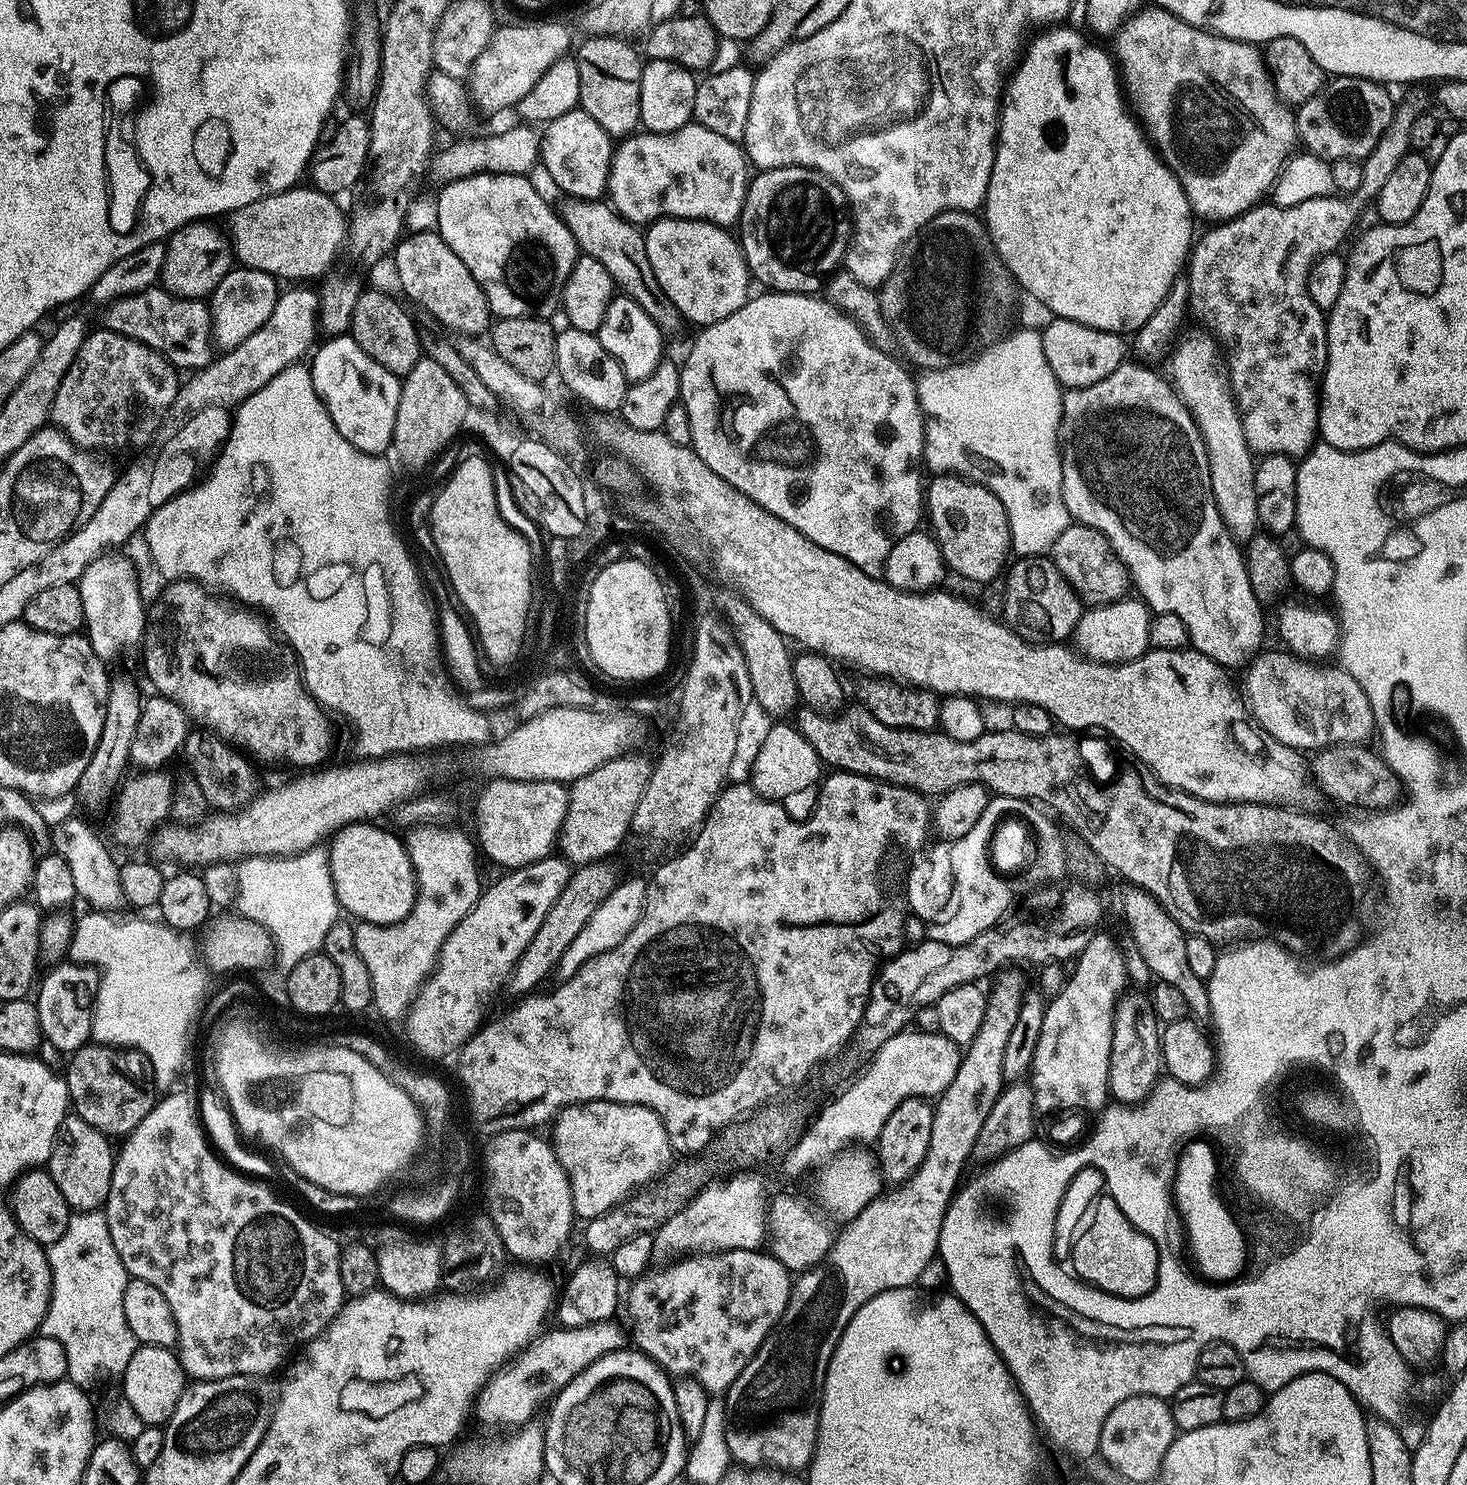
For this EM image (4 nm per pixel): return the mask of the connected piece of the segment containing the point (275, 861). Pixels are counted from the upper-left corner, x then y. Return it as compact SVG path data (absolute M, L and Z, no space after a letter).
M309 848L295 858L248 858L243 861L238 910L272 933L279 963L292 968L302 958L323 949L326 930L341 915L328 869L328 853Z

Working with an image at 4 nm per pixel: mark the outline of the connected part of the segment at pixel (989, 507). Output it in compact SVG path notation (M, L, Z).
M936 474L931 478L932 485L929 488L927 485L926 488L926 516L932 519L931 531L934 533L936 545L940 547L940 553L944 556L945 565L951 571L953 568L962 579L973 580L976 584L984 584L987 580L994 579L996 575L999 577L1005 571L1012 543L1012 532L1008 529L1008 515L1002 502L998 502L998 498L988 488L962 476Z

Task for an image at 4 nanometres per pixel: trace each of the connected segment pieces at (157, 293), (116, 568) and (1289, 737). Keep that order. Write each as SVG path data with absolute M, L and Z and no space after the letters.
M162 286L143 288L129 296L118 296L104 312L103 327L109 332L133 336L143 344L158 350L177 369L199 370L210 359L210 321L208 304L204 300L183 300Z
M116 554L95 556L78 581L83 627L94 652L105 662L110 662L127 644L139 645L146 623L146 604L140 601L136 568L126 557L112 555Z
M1264 650L1257 655L1251 664L1247 665L1243 673L1242 696L1249 708L1251 717L1263 731L1278 742L1297 750L1312 748L1311 750L1323 750L1337 744L1360 746L1365 743L1368 735L1373 734L1376 728L1376 719L1372 713L1370 702L1354 682L1354 678L1342 666L1327 668L1327 663L1313 662L1308 658L1301 658L1287 650L1281 652L1268 652Z

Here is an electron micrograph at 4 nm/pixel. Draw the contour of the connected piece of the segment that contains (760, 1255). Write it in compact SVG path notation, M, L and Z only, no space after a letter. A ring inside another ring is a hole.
M751 1248L698 1254L664 1271L668 1270L656 1281L642 1278L631 1285L632 1293L626 1296L626 1308L628 1304L636 1319L636 1326L630 1330L631 1339L639 1351L646 1353L673 1377L696 1379L709 1394L727 1393L782 1314L790 1296L793 1277L775 1256Z

